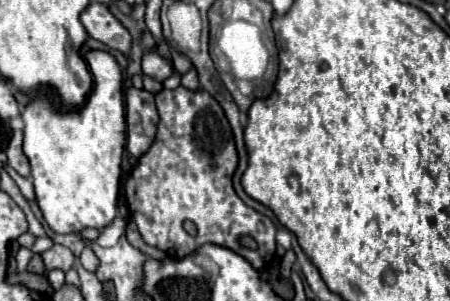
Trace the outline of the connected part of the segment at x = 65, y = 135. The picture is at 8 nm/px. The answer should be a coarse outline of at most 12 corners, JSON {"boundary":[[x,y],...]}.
{"boundary":[[85,55],[77,111],[33,99],[23,151],[55,233],[117,215],[123,70]]}

